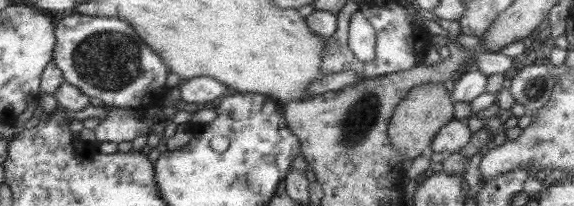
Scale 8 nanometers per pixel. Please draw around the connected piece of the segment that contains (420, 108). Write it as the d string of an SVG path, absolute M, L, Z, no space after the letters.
M421 84L411 89L405 98L401 99L392 112L391 122L388 124L388 138L399 155L411 160L424 153L435 139L436 132L453 118L453 104L447 96L443 84Z

